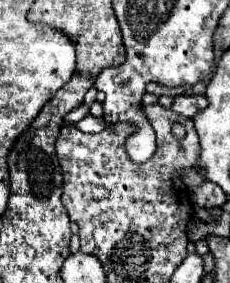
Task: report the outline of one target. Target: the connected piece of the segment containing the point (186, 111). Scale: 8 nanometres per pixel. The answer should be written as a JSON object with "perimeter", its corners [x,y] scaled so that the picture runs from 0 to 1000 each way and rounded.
{"perimeter":[[[765,339],[757,346],[757,375],[748,389],[800,417],[843,417],[843,403],[861,396],[861,375],[852,375],[852,346],[843,339]]]}

